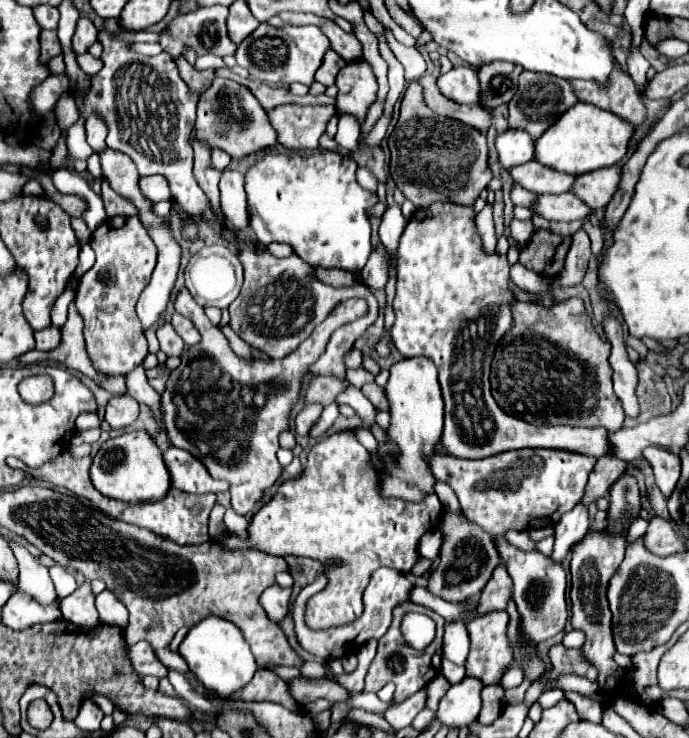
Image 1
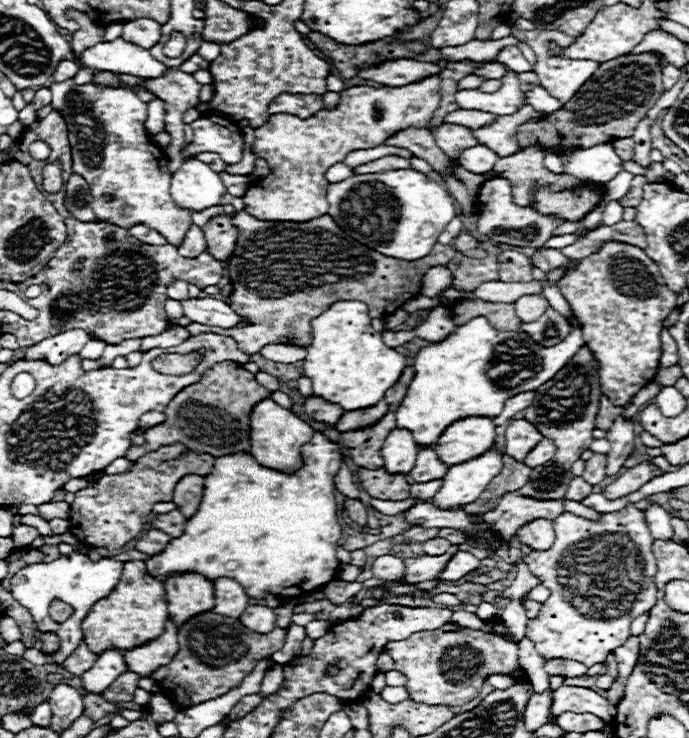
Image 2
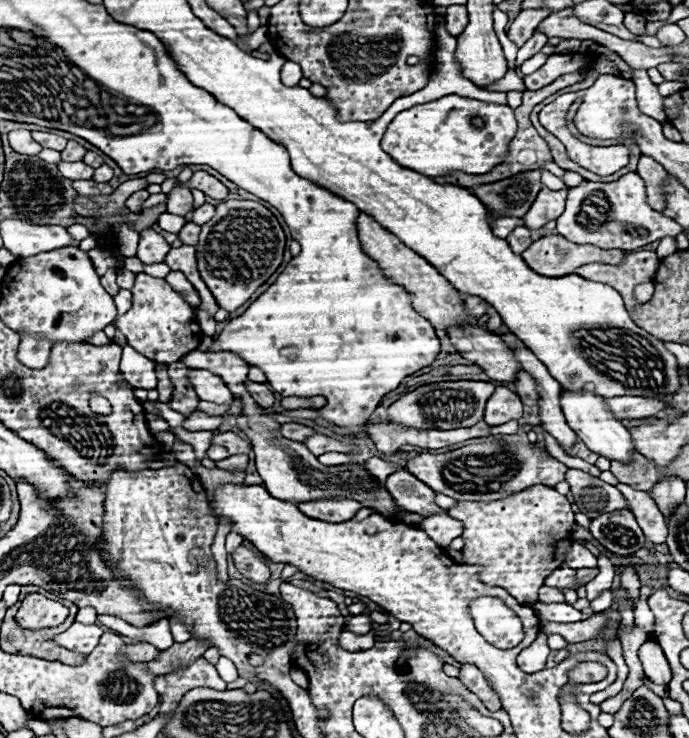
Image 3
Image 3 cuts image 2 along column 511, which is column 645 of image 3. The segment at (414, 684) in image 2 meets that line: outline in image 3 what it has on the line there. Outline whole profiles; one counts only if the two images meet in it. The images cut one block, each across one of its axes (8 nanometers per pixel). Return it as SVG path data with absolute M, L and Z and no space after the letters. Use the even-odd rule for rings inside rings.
M648 640L648 642L644 642L644 646L640 646L638 652L640 652L638 658L644 666L646 676L656 684L666 684L668 686L668 682L672 680L672 672L670 672L668 660L664 658L662 648L656 642Z

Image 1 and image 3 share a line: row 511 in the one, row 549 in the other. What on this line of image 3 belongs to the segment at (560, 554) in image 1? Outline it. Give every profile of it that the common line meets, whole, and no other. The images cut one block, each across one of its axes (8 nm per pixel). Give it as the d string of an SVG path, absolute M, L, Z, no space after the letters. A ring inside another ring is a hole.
M572 542L572 548L568 550L568 556L566 556L566 566L568 568L574 568L574 570L580 570L580 568L596 568L598 564L598 558L586 550L582 544L578 542Z

